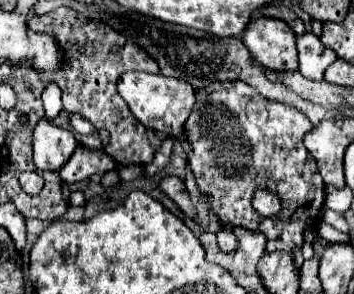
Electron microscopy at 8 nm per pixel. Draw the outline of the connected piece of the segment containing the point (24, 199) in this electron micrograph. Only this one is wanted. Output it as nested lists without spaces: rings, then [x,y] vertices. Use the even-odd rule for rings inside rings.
[[[53,176],[53,182],[45,182],[45,188],[35,196],[23,192],[19,202],[21,204],[17,210],[25,218],[41,218],[53,222],[67,212],[67,202],[61,192],[61,178],[57,176]]]

